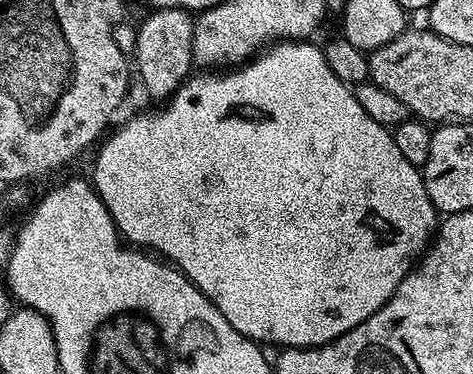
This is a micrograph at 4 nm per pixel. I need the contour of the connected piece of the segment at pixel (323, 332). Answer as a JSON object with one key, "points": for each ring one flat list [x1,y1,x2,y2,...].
{"points":[[307,39,302,41,282,40,272,44,266,51,260,52,254,59,232,68,230,71,196,72,188,77,175,93,171,94,169,100,164,104,168,104,164,109,159,109,156,113,139,113,136,117,129,118,115,134,112,132,98,146,98,149,100,149,99,154,95,157,95,177,93,176,93,184,96,191,99,192,99,198,105,203,105,207,111,218,114,219,115,226,119,228,120,234,132,246,146,247,148,250,162,255,170,264,178,267,215,304,217,311,221,311,221,315,225,315,225,319,229,319,229,323,233,323,233,327,237,327,237,331,241,331,241,335,250,337,256,343,278,345,288,349,311,349,315,345,324,345,341,335,345,335,345,331,357,327,357,323,365,323,365,319,369,319,369,315,373,315,373,311,381,308,393,295,393,291,397,291,401,279,405,279,405,275,415,268,437,229,437,210,425,191,420,166,409,163,409,159,405,159,405,155,401,155,392,130,388,126,377,123,377,119,373,119,367,114,365,107,361,107,361,103,357,103,354,88,347,82,337,79,337,75,333,75,333,67,329,67,322,48,318,44,316,46,310,45,311,43]]}

